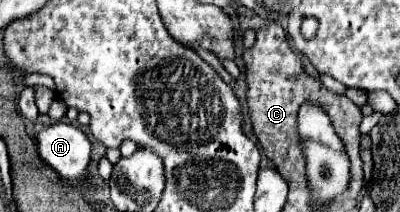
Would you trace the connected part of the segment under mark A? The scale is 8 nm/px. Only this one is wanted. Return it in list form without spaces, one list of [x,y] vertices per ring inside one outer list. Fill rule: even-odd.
[[[52,123],[36,135],[38,157],[70,183],[90,183],[90,141],[72,123]]]

